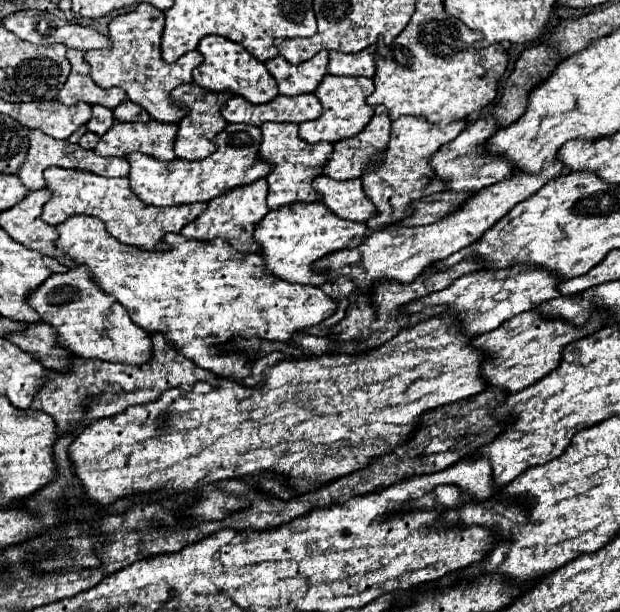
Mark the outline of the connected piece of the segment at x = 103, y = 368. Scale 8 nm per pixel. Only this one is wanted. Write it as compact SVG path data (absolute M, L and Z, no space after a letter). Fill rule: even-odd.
M151 334L151 340L153 340L153 358L151 358L151 362L147 362L147 378L133 378L139 374L139 366L129 368L125 364L102 360L83 360L81 362L81 358L75 356L71 360L71 364L73 364L71 372L61 374L61 372L47 370L47 384L35 394L31 408L51 414L57 424L57 434L65 434L69 430L71 432L83 430L91 422L105 418L105 416L113 416L131 404L141 404L141 402L159 398L169 388L191 390L195 386L195 382L199 382L199 380L205 380L213 386L217 384L217 376L213 372L203 370L195 362L181 356L173 346L167 344L163 334Z

